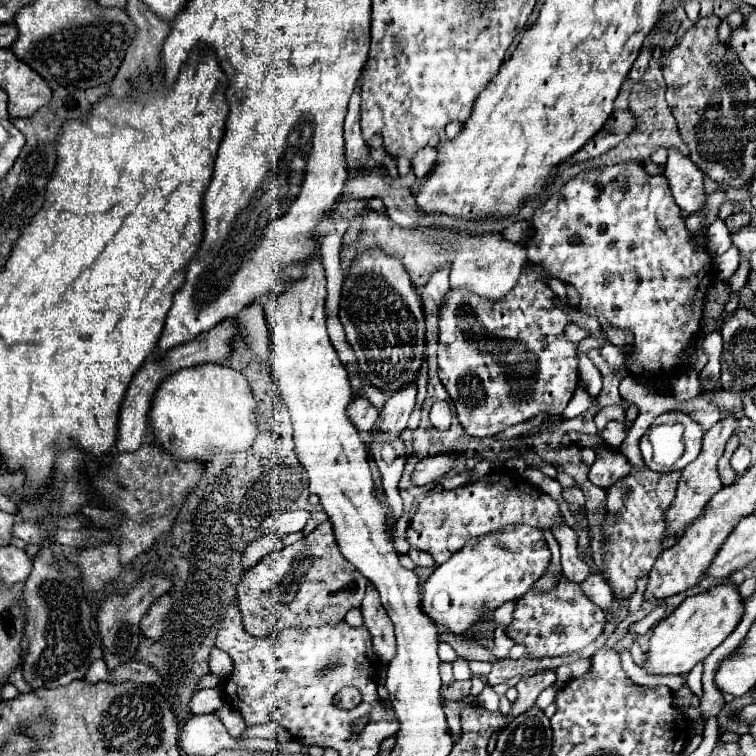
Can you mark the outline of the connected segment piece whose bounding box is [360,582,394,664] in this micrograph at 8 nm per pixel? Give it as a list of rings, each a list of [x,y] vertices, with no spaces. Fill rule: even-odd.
[[[368,582],[366,596],[360,606],[364,616],[364,626],[368,628],[372,636],[372,646],[380,658],[382,664],[390,662],[390,656],[394,656],[394,626],[390,622],[390,616],[386,610],[382,610],[378,590],[374,590],[374,584]]]

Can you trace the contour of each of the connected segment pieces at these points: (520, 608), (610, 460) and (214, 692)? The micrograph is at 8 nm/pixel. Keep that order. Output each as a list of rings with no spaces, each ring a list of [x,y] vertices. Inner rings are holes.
[[[560,572],[560,580],[550,592],[530,590],[516,600],[512,622],[504,626],[504,634],[514,644],[524,646],[532,658],[546,658],[584,650],[602,634],[604,624],[604,612],[586,598],[582,586]]]
[[[600,450],[598,458],[590,468],[588,478],[592,484],[596,484],[600,488],[608,488],[622,474],[626,474],[626,470],[630,470],[630,466],[628,466],[628,460],[624,454],[612,454],[610,450]]]
[[[206,688],[206,690],[198,690],[194,694],[194,700],[190,702],[190,708],[194,714],[208,714],[208,712],[216,712],[218,708],[224,706],[224,692],[222,688]]]

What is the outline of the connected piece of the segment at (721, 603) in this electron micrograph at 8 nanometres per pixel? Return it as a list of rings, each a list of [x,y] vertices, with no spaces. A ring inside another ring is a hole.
[[[732,582],[688,596],[668,618],[660,620],[650,634],[642,668],[652,676],[686,676],[716,646],[720,646],[742,618],[742,598]]]

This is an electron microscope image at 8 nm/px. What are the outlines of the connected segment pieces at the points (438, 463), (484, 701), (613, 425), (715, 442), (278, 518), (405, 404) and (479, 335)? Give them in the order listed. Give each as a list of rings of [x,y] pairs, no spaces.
[[[442,454],[442,456],[436,456],[436,458],[420,460],[420,462],[416,464],[414,472],[412,472],[410,482],[416,484],[416,486],[430,484],[430,482],[438,480],[440,476],[444,476],[452,466],[454,466],[454,458],[452,458],[452,454]]]
[[[482,676],[481,680],[484,681],[485,687],[484,690],[482,690],[482,694],[478,696],[480,704],[486,706],[488,710],[498,710],[498,694],[496,694],[494,688],[488,684],[486,677]]]
[[[610,420],[610,422],[606,424],[606,428],[604,428],[602,440],[604,440],[606,444],[614,446],[614,448],[620,448],[620,444],[622,444],[622,442],[624,442],[624,438],[626,438],[626,432],[628,432],[628,428],[626,428],[626,424],[624,424],[624,422]]]
[[[728,414],[724,420],[716,422],[706,434],[704,434],[704,440],[702,440],[702,450],[698,454],[698,458],[688,464],[684,470],[682,470],[682,476],[680,476],[680,482],[678,482],[678,492],[676,492],[676,500],[674,500],[674,506],[670,506],[670,510],[666,512],[666,520],[670,522],[670,540],[666,540],[666,548],[670,548],[676,540],[678,540],[678,534],[682,534],[682,530],[688,526],[690,520],[694,520],[698,516],[698,510],[702,510],[702,506],[706,506],[706,502],[722,488],[722,482],[718,478],[718,472],[716,472],[716,464],[720,460],[720,456],[724,454],[724,446],[728,442],[728,438],[736,432],[736,426],[738,426],[738,416],[736,414]]]
[[[294,510],[294,512],[272,513],[260,524],[260,530],[264,534],[274,534],[274,536],[286,536],[292,532],[300,532],[310,520],[308,510]]]
[[[408,382],[402,388],[390,392],[390,398],[386,400],[386,406],[382,410],[382,416],[376,422],[376,428],[390,432],[384,434],[384,438],[392,440],[396,434],[400,434],[406,428],[408,416],[416,404],[416,382]]]
[[[536,264],[534,272],[522,272],[522,282],[518,282],[518,286],[506,296],[502,298],[502,302],[490,302],[488,298],[478,298],[476,294],[470,294],[468,290],[448,290],[448,294],[442,298],[440,304],[440,350],[438,350],[438,374],[440,380],[444,384],[444,388],[448,390],[456,414],[458,414],[458,422],[462,424],[462,428],[476,438],[486,438],[486,436],[494,436],[498,432],[502,432],[504,428],[512,426],[512,424],[519,424],[528,422],[528,420],[538,416],[538,414],[562,414],[566,404],[570,402],[574,390],[578,388],[578,356],[576,356],[576,344],[568,342],[564,338],[564,328],[570,322],[570,316],[560,310],[554,304],[554,292],[540,280],[540,274],[544,274],[542,266]]]

